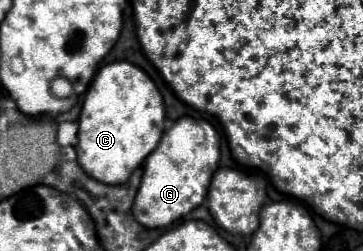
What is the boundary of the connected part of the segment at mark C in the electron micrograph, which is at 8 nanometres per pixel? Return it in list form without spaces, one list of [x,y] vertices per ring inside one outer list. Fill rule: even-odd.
[[[127,61],[105,65],[99,69],[83,99],[77,161],[89,177],[101,183],[121,185],[157,147],[163,135],[163,121],[163,97],[145,71]]]

